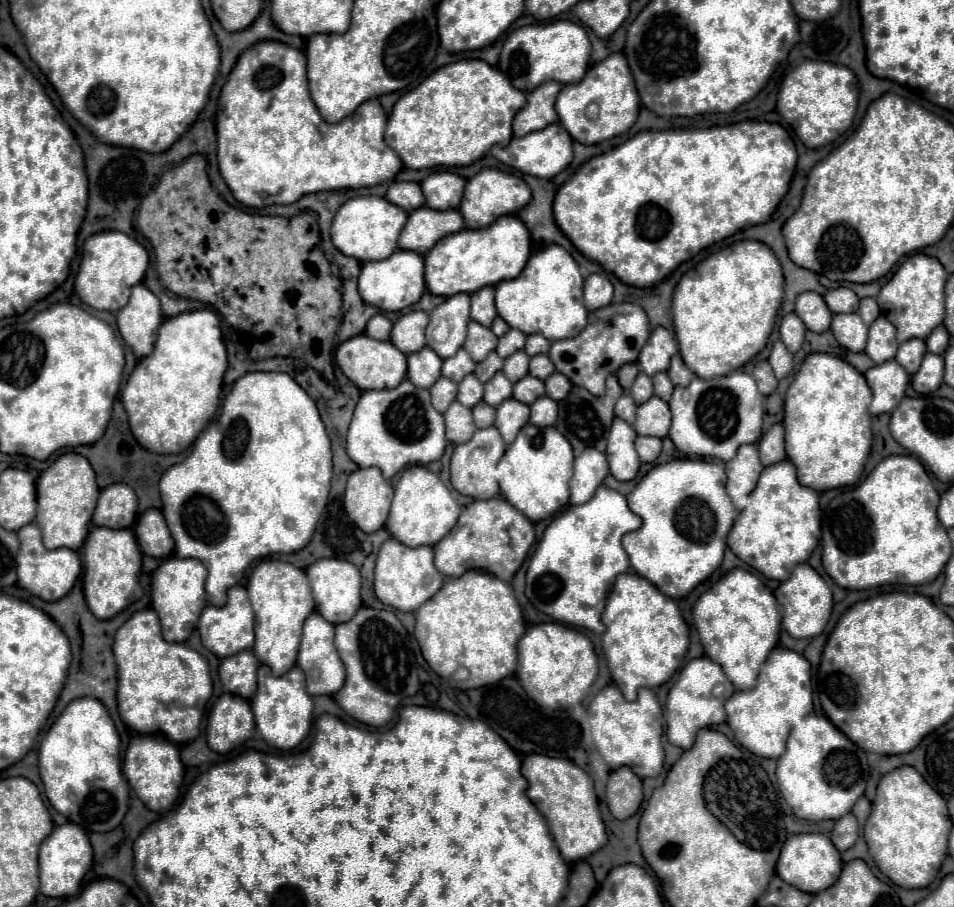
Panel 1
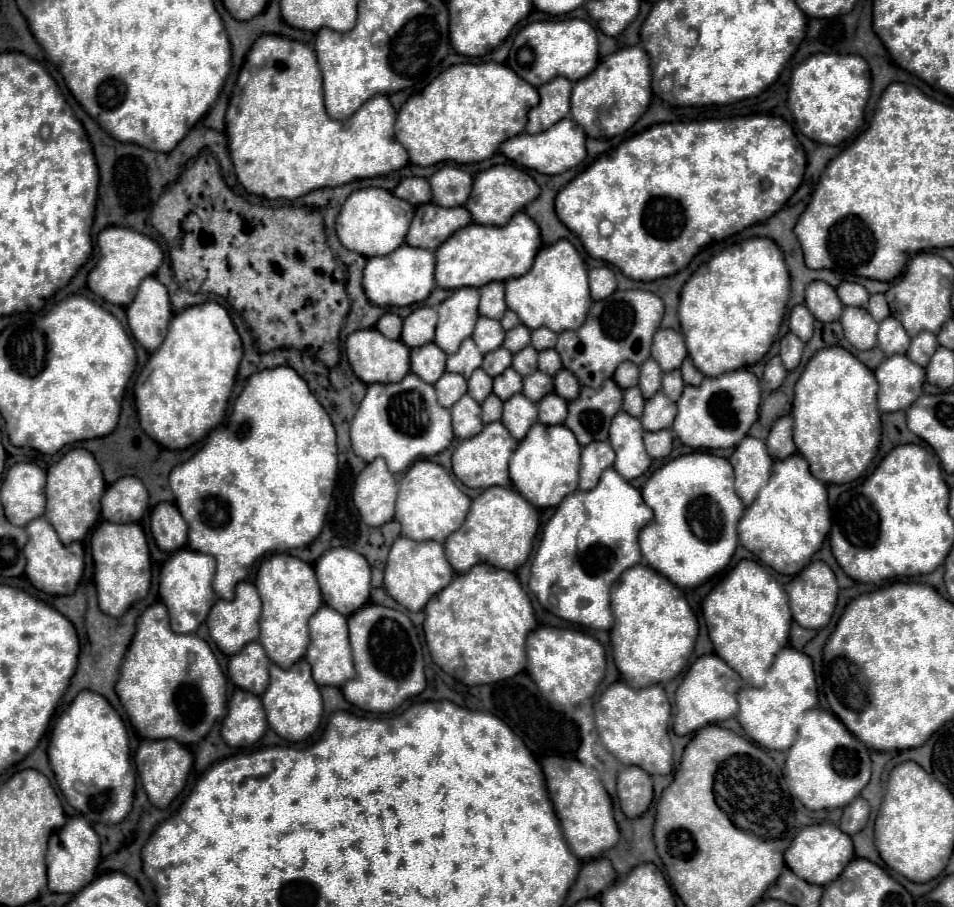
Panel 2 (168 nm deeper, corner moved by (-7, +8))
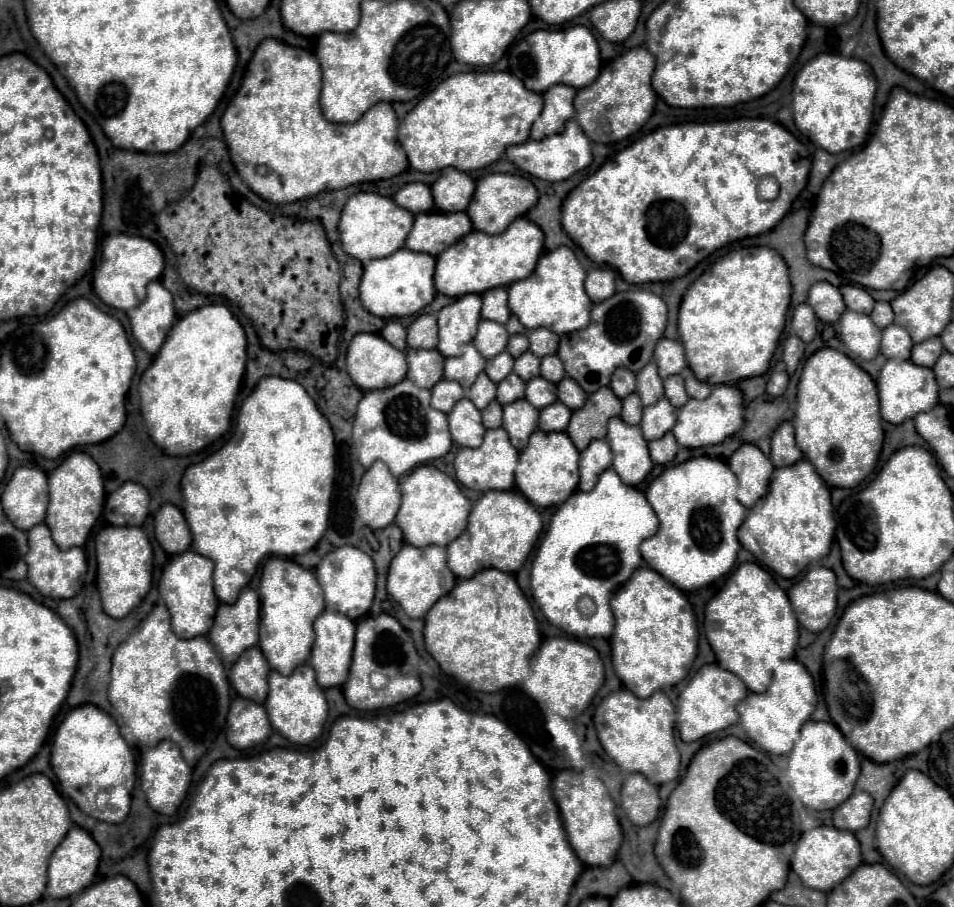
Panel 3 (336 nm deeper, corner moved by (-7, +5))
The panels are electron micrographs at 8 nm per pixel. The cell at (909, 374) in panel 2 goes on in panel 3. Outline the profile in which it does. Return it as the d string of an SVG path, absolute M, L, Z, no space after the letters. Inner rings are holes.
M888 360L878 376L878 394L880 394L880 414L882 420L890 424L902 424L908 418L924 410L932 410L938 404L938 386L936 376L930 368L916 366L910 360Z

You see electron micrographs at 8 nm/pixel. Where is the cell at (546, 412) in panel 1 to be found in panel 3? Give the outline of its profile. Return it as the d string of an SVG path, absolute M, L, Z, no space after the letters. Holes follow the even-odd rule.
M554 402L552 406L546 406L544 410L540 410L540 430L564 432L570 416L572 416L572 410L568 410L568 406L564 406L562 402Z

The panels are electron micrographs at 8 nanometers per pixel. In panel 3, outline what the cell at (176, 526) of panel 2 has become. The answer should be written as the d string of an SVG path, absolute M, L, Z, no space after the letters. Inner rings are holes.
M164 504L154 520L154 532L156 540L168 554L180 554L190 548L192 534L188 530L188 524L174 504Z

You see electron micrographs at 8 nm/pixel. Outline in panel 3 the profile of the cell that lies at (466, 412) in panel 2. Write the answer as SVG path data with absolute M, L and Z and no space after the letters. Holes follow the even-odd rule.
M462 398L454 406L454 410L448 414L448 424L452 440L458 446L468 446L468 448L480 446L486 428L482 426L480 410L468 398Z

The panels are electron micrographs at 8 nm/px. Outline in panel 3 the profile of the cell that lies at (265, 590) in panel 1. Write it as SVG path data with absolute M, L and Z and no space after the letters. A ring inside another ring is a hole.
M268 558L264 562L258 592L262 602L258 646L272 670L280 674L292 674L292 670L310 656L314 642L312 624L324 610L324 592L312 570L306 570L288 558Z

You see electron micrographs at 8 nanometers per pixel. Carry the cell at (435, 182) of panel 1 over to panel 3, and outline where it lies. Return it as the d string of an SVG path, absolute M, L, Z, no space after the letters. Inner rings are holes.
M442 170L440 178L432 184L434 204L440 212L466 210L474 194L474 180L460 170Z

